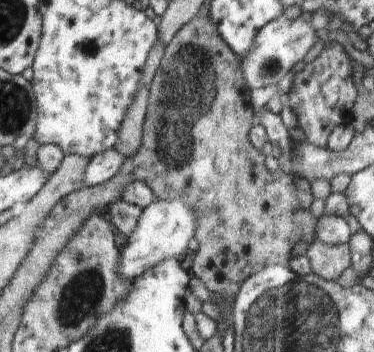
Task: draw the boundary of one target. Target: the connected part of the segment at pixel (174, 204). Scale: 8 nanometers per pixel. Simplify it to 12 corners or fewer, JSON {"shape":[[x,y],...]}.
{"shape":[[182,199],[146,206],[119,250],[133,280],[182,259],[195,215]]}

